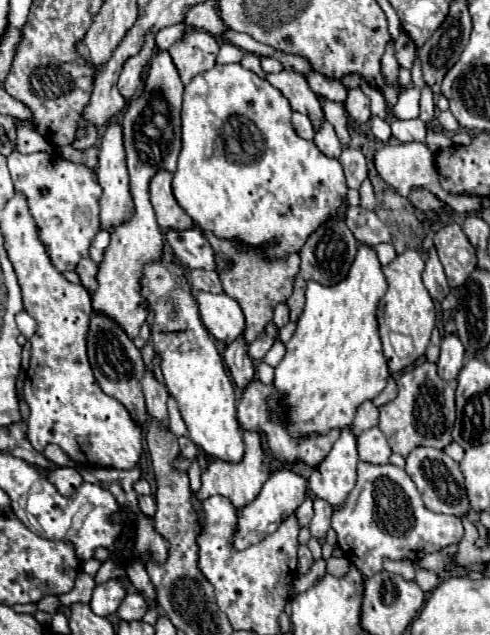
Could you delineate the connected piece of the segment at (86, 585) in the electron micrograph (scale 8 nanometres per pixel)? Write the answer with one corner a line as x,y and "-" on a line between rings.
81,572
81,574
77,576
75,588
73,588
71,592
67,592
67,594
61,594
59,600
61,600
63,606
73,606
73,604
77,604
77,602
87,604
87,602
91,600
91,592
93,592
93,588
95,588
93,578
87,576
85,572

